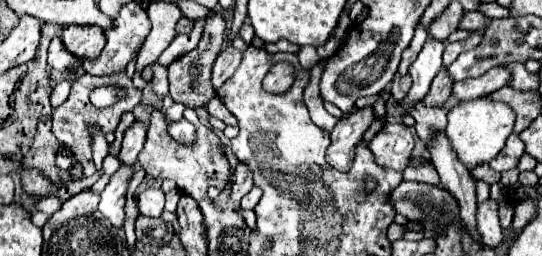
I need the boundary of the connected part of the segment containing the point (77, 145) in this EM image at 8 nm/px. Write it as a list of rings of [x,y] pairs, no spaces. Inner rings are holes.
[[[122,71],[120,75],[110,75],[110,77],[108,77],[108,75],[96,77],[96,75],[84,73],[84,75],[80,75],[78,79],[72,81],[70,97],[68,97],[58,109],[52,111],[52,133],[54,133],[56,139],[58,139],[60,143],[64,143],[64,145],[76,155],[76,159],[82,163],[82,167],[84,167],[82,175],[84,175],[84,177],[90,177],[90,175],[96,171],[96,167],[94,167],[94,161],[92,161],[90,135],[88,135],[88,131],[86,131],[86,123],[98,123],[98,125],[102,125],[102,131],[104,131],[104,133],[110,133],[110,131],[114,131],[114,129],[118,127],[120,117],[122,117],[124,113],[128,113],[128,111],[134,111],[134,107],[140,105],[140,103],[142,103],[142,91],[138,91],[138,89],[132,85],[132,81],[126,77],[124,71]],[[100,85],[118,87],[120,91],[124,91],[124,97],[118,99],[118,101],[116,101],[114,105],[110,105],[110,107],[102,107],[102,109],[100,109],[100,107],[94,107],[88,97],[90,97],[90,93],[92,93],[96,87],[100,87]]]

